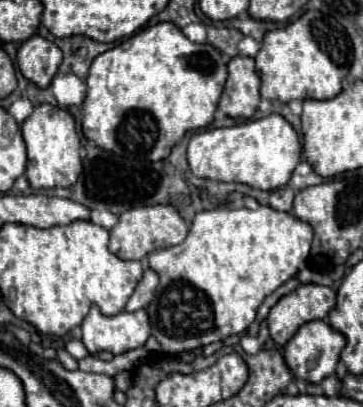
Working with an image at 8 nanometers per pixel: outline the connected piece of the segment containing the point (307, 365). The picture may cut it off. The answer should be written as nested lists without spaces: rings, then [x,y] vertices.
[[[312,320],[300,326],[294,338],[284,346],[284,360],[298,380],[320,384],[324,378],[336,372],[336,364],[340,360],[340,352],[344,346],[346,346],[346,338],[340,332],[336,332],[328,322]]]

